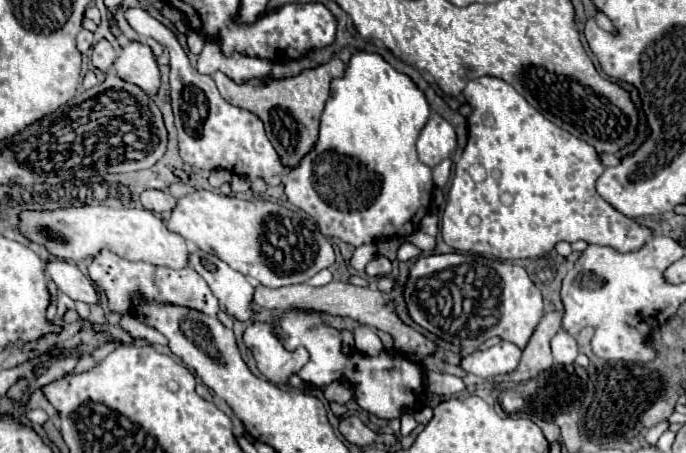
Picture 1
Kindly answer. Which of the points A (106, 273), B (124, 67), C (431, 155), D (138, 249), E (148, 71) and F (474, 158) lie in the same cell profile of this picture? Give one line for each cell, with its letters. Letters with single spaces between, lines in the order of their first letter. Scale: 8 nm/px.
A
B E
C
D
F

